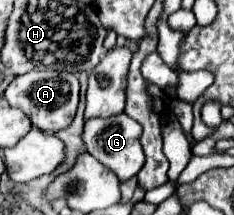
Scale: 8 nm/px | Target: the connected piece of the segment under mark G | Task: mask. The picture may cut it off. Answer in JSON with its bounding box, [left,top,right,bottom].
[83,112,143,182]

